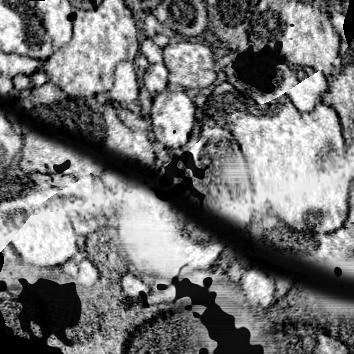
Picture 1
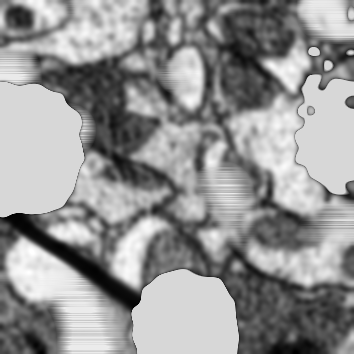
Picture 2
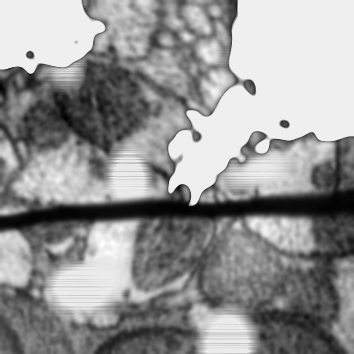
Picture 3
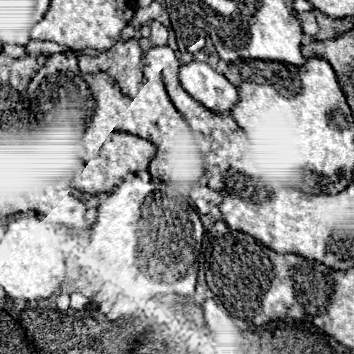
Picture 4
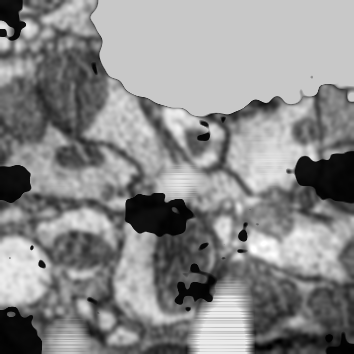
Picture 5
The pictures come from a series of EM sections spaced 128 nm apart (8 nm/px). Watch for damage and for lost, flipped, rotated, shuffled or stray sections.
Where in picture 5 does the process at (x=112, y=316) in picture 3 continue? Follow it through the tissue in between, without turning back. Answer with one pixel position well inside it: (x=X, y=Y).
(x=124, y=336)

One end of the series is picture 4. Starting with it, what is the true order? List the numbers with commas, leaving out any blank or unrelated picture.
4, 5, 3, 2, 1

